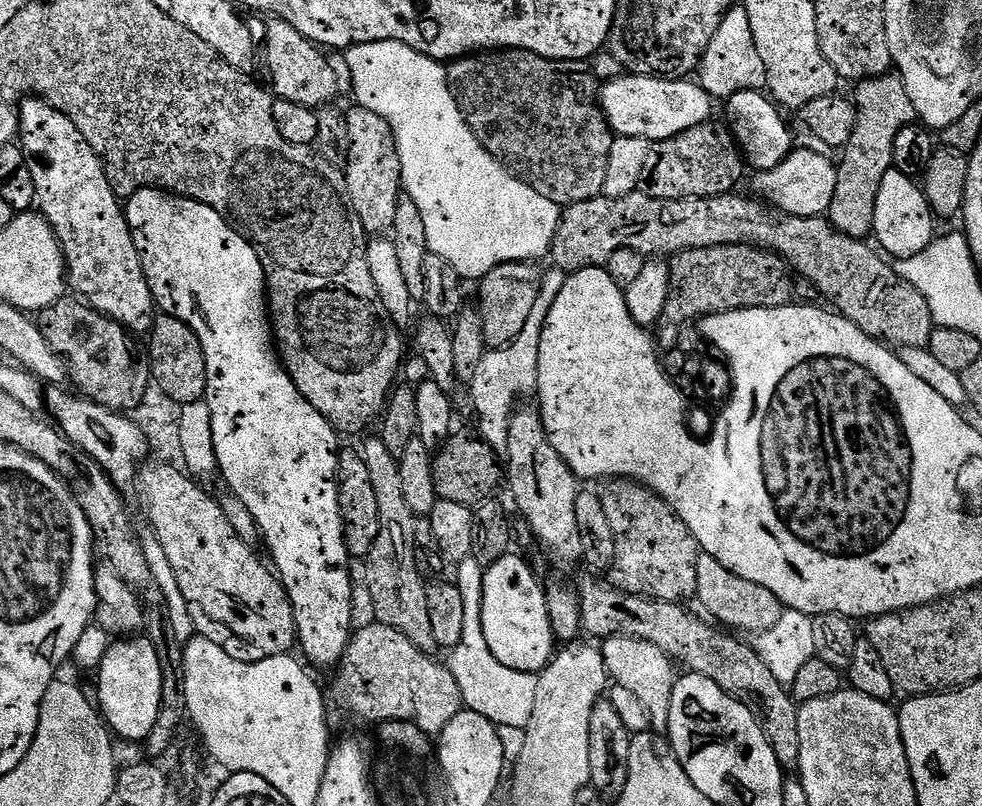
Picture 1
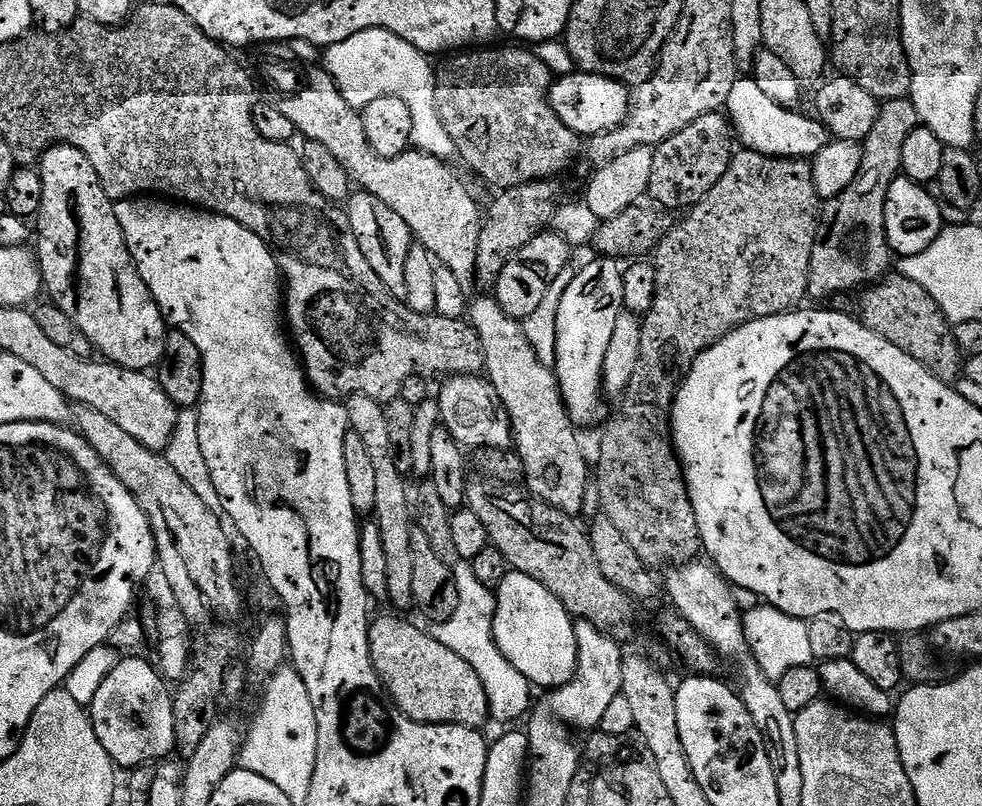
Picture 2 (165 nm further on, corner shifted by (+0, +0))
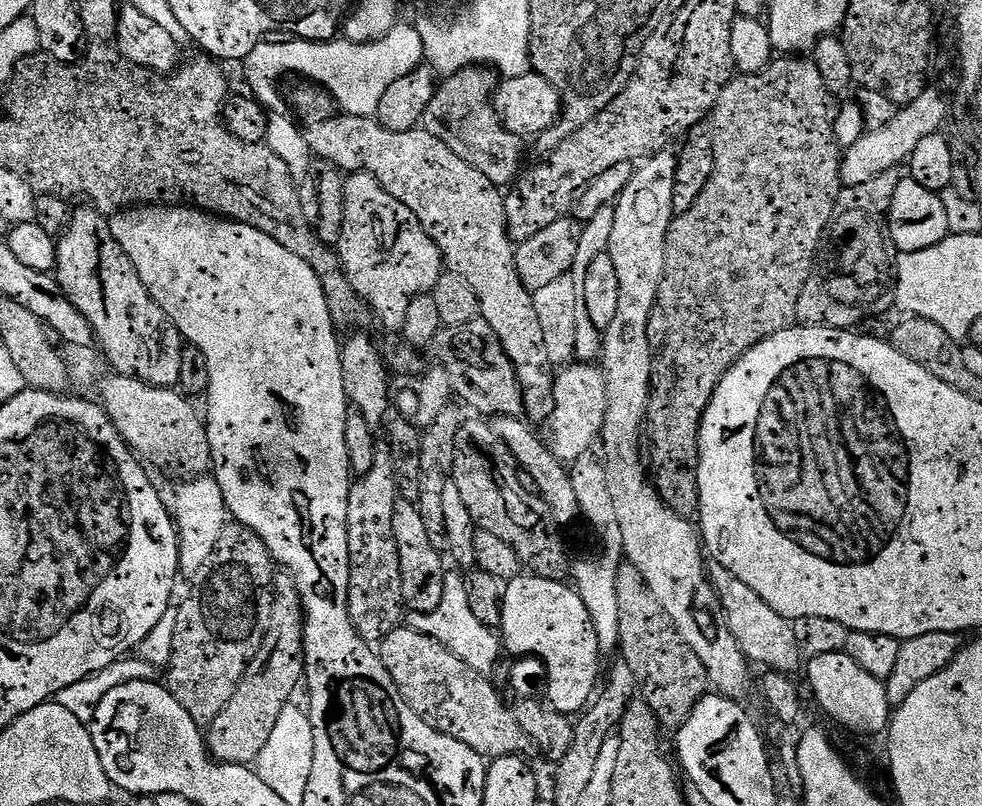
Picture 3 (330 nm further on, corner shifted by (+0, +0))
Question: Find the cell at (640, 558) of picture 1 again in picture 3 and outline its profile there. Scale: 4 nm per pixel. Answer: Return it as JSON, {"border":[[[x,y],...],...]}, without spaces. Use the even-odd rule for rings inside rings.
{"border":[[[778,56],[762,71],[733,75],[732,80],[723,88],[710,114],[714,134],[714,170],[710,174],[710,182],[706,182],[702,194],[698,194],[690,210],[673,215],[672,225],[666,238],[666,266],[662,274],[658,303],[670,317],[670,338],[666,338],[666,346],[655,353],[652,362],[652,389],[648,399],[646,421],[646,456],[650,461],[652,482],[660,492],[660,497],[678,513],[695,513],[700,503],[700,492],[696,488],[700,465],[700,423],[704,421],[704,411],[718,382],[728,373],[728,367],[739,356],[744,356],[767,336],[781,332],[783,328],[791,328],[797,323],[796,311],[798,298],[802,298],[802,286],[806,286],[812,267],[816,264],[826,229],[832,222],[832,211],[842,191],[840,164],[844,160],[844,153],[834,134],[834,122],[837,121],[839,105],[837,95],[829,90],[811,57]]]}

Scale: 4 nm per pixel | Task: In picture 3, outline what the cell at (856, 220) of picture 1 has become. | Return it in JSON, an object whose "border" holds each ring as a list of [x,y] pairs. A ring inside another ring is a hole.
{"border":[[[899,167],[890,168],[884,174],[878,174],[878,178],[874,178],[870,182],[862,182],[858,186],[847,186],[841,191],[836,205],[832,211],[832,222],[826,229],[826,235],[822,241],[822,247],[818,253],[818,259],[815,266],[812,267],[810,278],[806,282],[806,286],[802,286],[802,298],[798,298],[798,310],[796,311],[796,319],[804,326],[823,326],[826,328],[842,328],[845,330],[855,329],[856,324],[863,322],[867,316],[880,316],[887,310],[888,304],[893,303],[894,285],[896,282],[896,262],[898,259],[898,249],[896,243],[892,240],[892,235],[888,229],[888,211],[894,202],[894,190],[898,190],[898,182],[902,178],[902,172]]]}

